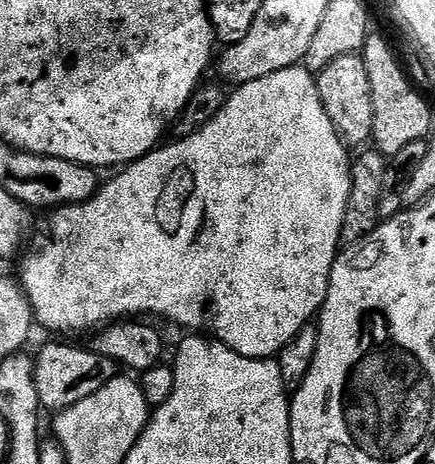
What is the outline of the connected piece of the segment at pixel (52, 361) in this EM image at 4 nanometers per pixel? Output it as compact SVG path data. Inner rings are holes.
M53 340L35 354L33 375L35 376L35 392L39 392L39 400L46 411L56 412L71 408L71 404L79 404L79 400L87 400L91 392L99 392L103 384L118 377L119 367L107 356L95 352L91 348L85 350L81 346L64 346L64 341Z

